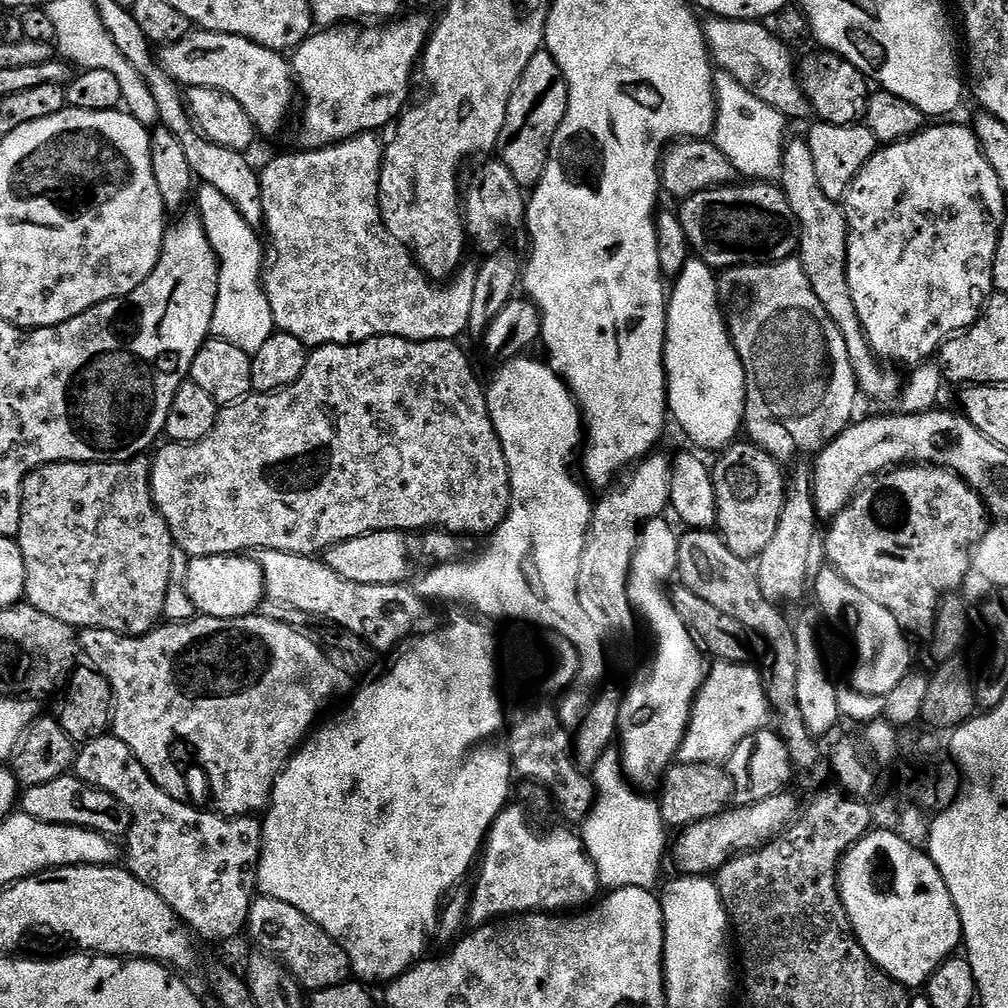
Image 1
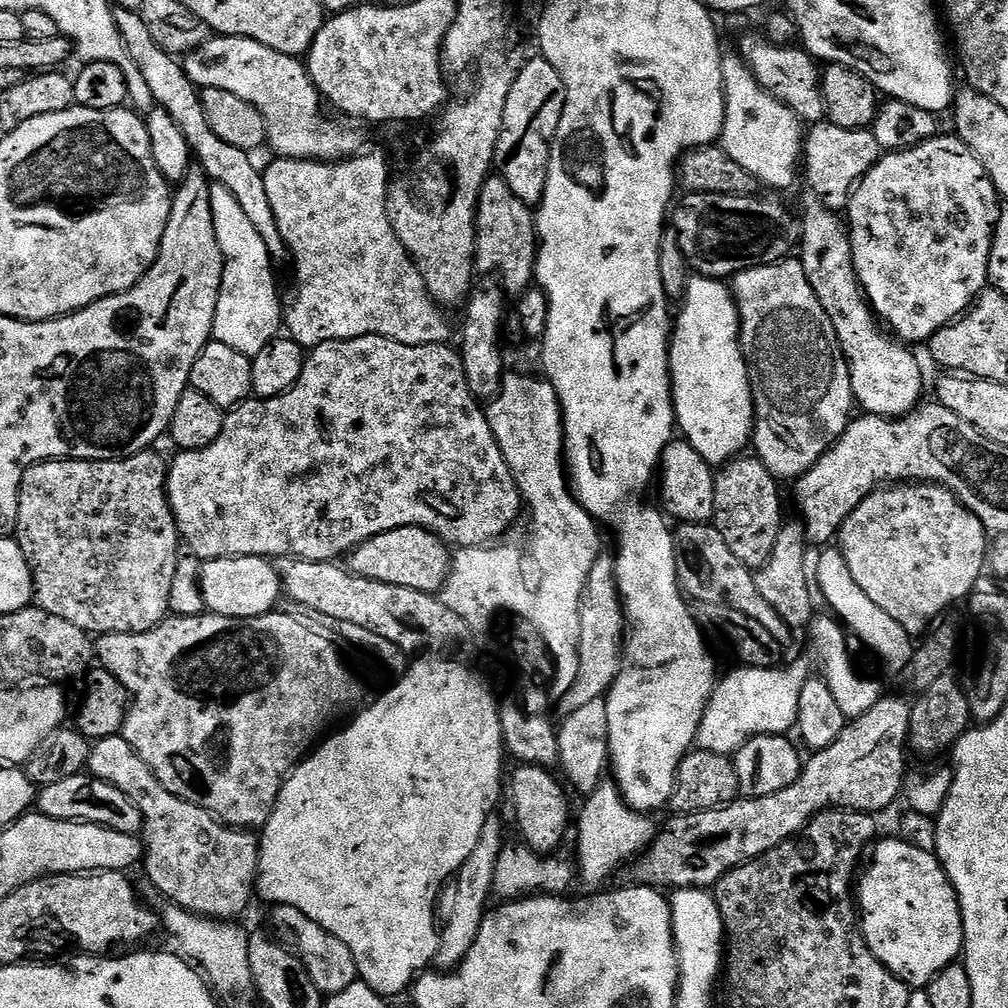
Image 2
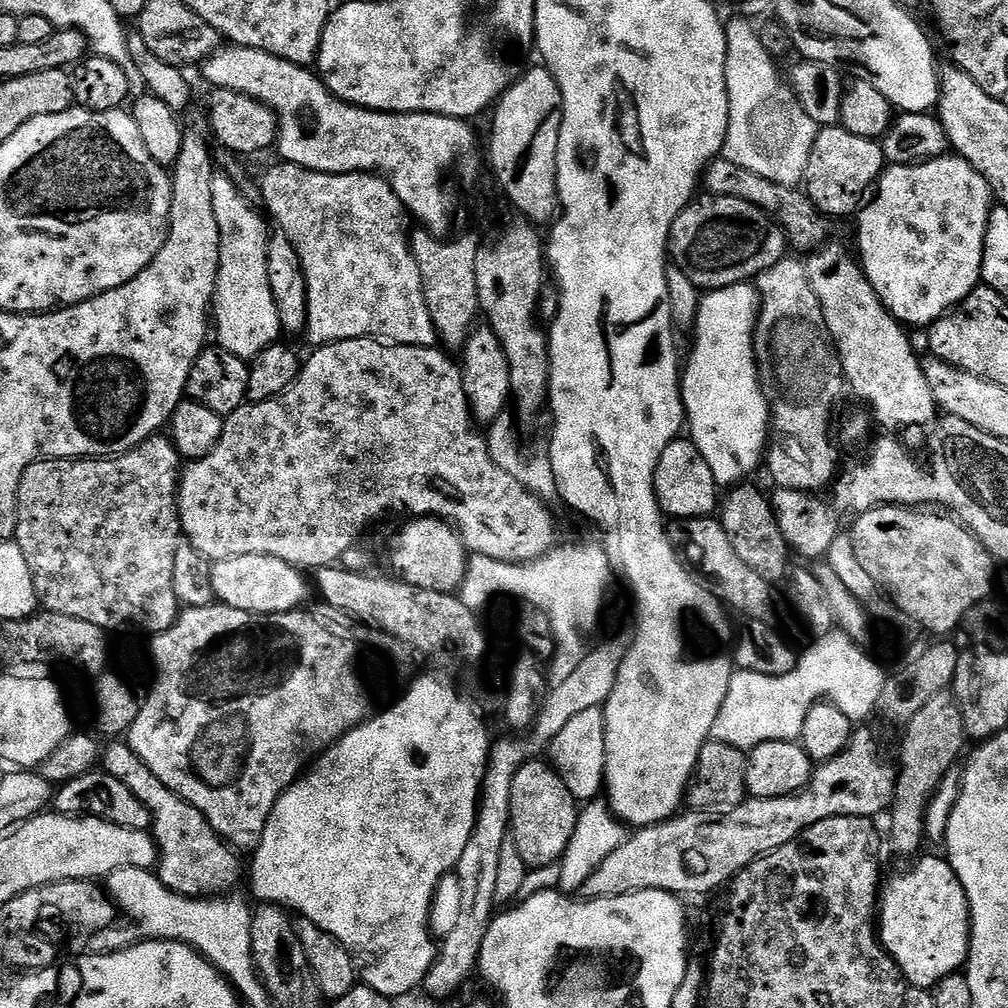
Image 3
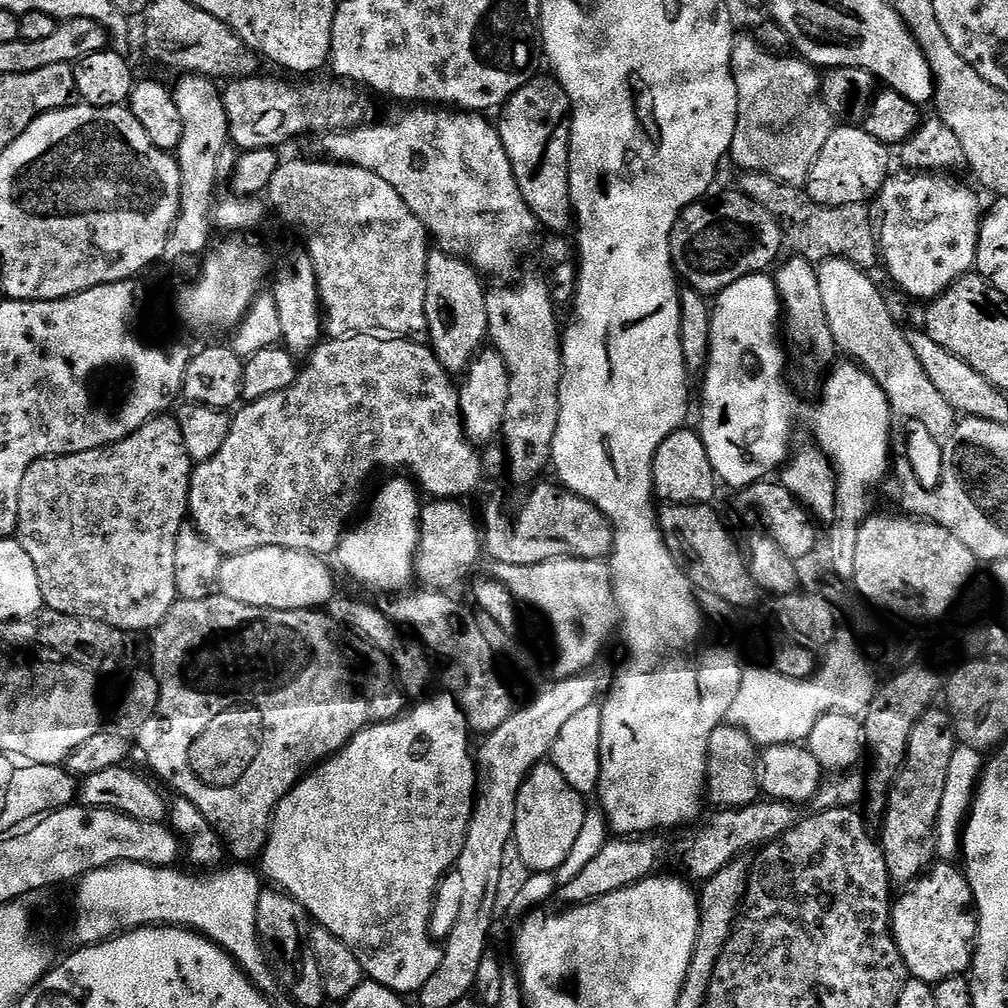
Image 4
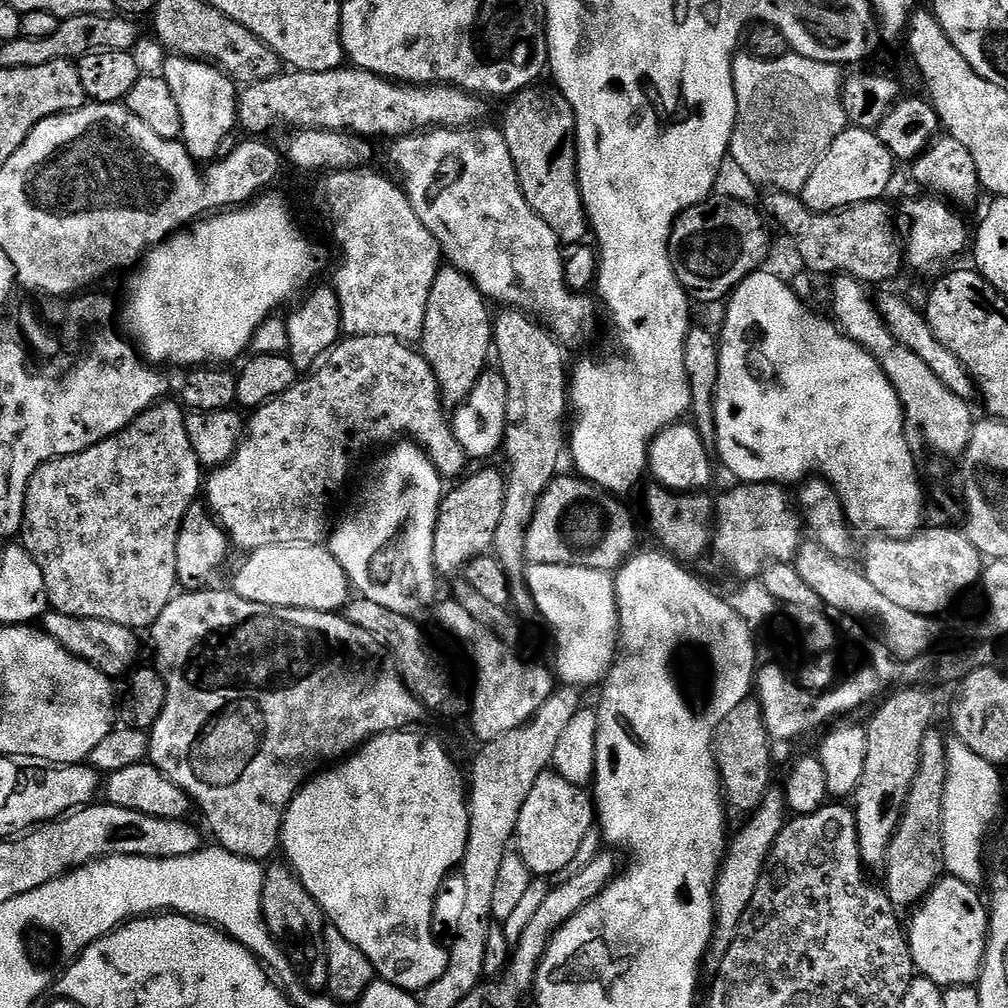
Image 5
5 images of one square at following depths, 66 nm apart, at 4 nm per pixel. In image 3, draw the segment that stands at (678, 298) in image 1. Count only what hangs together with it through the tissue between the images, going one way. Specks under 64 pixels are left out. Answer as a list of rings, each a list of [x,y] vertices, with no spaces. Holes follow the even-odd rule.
[[[751,283],[731,284],[701,295],[698,318],[694,329],[696,341],[692,353],[682,368],[680,393],[684,395],[684,415],[690,439],[706,458],[710,474],[719,477],[724,467],[724,476],[729,485],[735,486],[748,476],[756,467],[761,467],[770,443],[770,405],[760,383],[760,369],[756,366],[756,351],[752,348],[756,317],[760,314],[760,293]]]

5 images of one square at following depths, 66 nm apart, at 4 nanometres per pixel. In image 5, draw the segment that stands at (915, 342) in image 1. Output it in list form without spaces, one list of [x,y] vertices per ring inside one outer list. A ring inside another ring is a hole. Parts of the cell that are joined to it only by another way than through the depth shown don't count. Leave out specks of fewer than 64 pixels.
[[[920,194],[917,200],[908,200],[898,208],[898,231],[902,237],[904,245],[904,259],[909,269],[913,268],[916,272],[936,272],[940,274],[949,267],[948,264],[955,256],[965,255],[966,249],[970,244],[970,228],[964,225],[964,220],[959,216],[961,213],[949,201],[937,198],[932,194]]]

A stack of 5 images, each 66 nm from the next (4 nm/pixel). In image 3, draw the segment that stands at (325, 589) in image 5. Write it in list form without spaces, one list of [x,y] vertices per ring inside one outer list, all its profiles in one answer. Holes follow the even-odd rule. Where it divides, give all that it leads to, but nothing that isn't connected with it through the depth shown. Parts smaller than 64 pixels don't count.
[[[246,554],[218,560],[212,564],[212,589],[219,603],[230,606],[234,610],[257,612],[269,616],[275,612],[297,611],[307,594],[310,584],[295,566],[282,558],[274,558],[266,554]]]

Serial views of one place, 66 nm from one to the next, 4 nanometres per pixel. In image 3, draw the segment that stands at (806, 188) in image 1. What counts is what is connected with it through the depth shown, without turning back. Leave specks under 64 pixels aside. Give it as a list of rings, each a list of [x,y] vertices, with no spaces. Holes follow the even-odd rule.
[[[825,243],[815,249],[807,257],[806,267],[810,286],[814,286],[814,294],[818,294],[818,302],[822,306],[822,314],[826,314],[826,326],[830,326],[830,334],[836,343],[836,349],[842,362],[845,381],[876,411],[876,420],[881,429],[908,428],[915,422],[916,416],[920,420],[935,421],[938,409],[934,402],[934,394],[930,394],[930,385],[926,383],[926,374],[920,365],[921,357],[912,348],[909,333],[905,325],[895,320],[886,310],[886,306],[878,298],[874,286],[866,278],[859,259],[848,253],[844,244]]]

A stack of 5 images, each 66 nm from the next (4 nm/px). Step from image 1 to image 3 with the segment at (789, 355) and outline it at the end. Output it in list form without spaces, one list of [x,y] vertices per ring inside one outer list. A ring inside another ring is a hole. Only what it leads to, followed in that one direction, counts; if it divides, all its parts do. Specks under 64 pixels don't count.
[[[791,258],[778,261],[774,266],[770,266],[770,270],[766,270],[762,275],[755,277],[754,287],[760,293],[760,314],[756,317],[752,348],[756,351],[756,366],[760,369],[760,383],[770,405],[770,443],[766,449],[766,468],[768,464],[768,472],[772,475],[773,485],[776,488],[819,493],[821,490],[824,490],[820,488],[826,487],[825,489],[827,489],[838,475],[836,448],[832,445],[832,411],[835,410],[836,403],[843,398],[844,388],[846,392],[846,381],[840,355],[836,349],[834,338],[830,334],[830,326],[826,326],[826,314],[822,314],[822,306],[818,302],[818,294],[814,294],[814,286],[810,286],[808,269],[801,261],[800,264],[796,260],[791,260]]]

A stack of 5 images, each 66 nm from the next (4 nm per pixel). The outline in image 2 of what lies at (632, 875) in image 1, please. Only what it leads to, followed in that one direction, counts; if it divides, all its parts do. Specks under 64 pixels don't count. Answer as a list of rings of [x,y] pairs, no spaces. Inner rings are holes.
[[[601,781],[597,789],[587,795],[578,818],[576,834],[576,866],[578,878],[588,890],[601,889],[603,884],[628,858],[635,859],[647,848],[658,828],[645,813],[633,811],[625,803],[615,781]]]

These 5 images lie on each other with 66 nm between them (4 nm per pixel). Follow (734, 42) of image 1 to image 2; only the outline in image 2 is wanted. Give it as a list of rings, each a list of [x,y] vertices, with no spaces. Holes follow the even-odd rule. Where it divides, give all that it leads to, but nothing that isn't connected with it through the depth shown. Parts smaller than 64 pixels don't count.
[[[756,34],[741,38],[738,55],[752,71],[752,76],[760,87],[768,91],[778,102],[786,105],[805,125],[818,124],[825,119],[824,95],[820,85],[822,72],[817,61],[809,56],[803,47],[774,46],[765,36]]]

